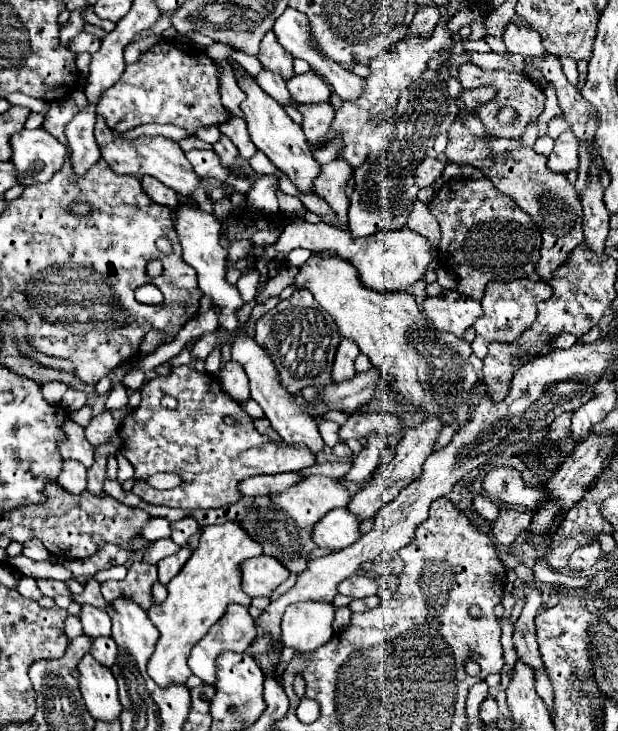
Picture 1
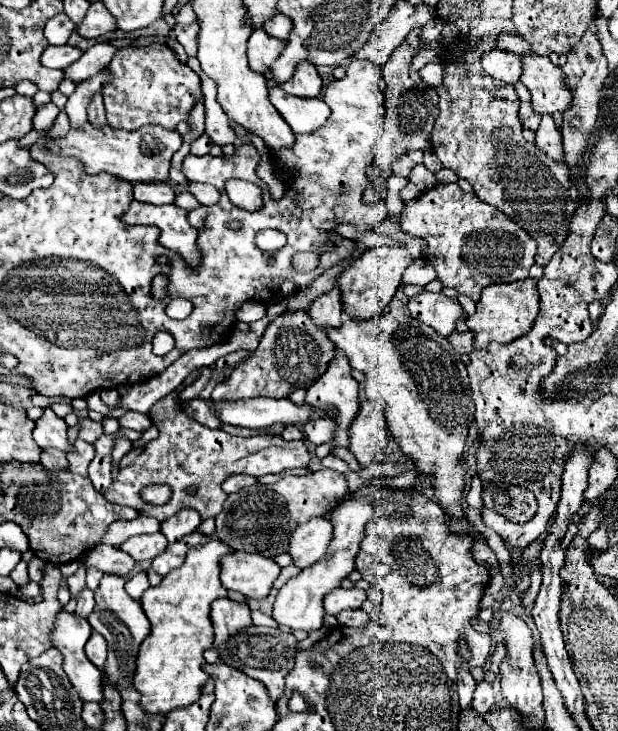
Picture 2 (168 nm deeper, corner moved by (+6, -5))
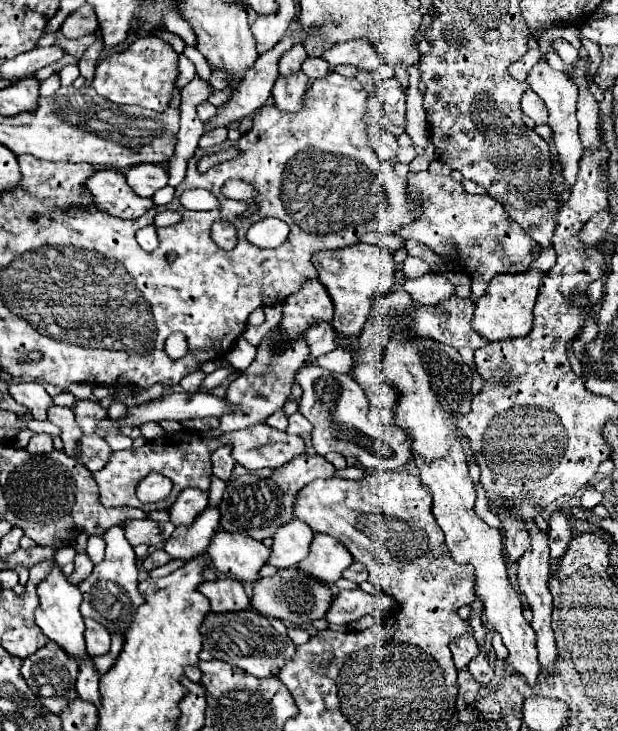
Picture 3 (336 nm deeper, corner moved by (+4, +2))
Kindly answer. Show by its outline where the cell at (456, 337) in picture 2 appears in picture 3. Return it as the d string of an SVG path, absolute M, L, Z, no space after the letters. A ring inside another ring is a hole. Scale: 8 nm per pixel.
M395 284L393 290L379 294L375 298L371 314L359 336L359 350L357 350L359 360L353 366L353 378L365 390L365 394L371 402L369 418L385 418L385 424L391 424L395 418L393 408L399 400L399 390L391 382L385 382L385 378L381 378L381 362L385 356L387 340L389 338L405 340L411 336L419 336L419 338L431 338L435 342L441 342L441 344L447 344L453 348L469 346L469 348L477 350L481 346L487 346L489 340L481 338L481 334L477 334L471 328L473 310L475 310L475 302L467 300L467 298L459 298L457 294L453 294L453 298L447 298L445 302L441 302L441 306L421 306L419 302L413 302L413 298L409 298L409 294L405 294L401 284Z

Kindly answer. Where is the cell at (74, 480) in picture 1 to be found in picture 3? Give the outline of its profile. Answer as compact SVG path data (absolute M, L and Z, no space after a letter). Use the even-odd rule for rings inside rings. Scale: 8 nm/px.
M33 434L27 444L27 450L31 454L47 454L53 450L53 438L49 434Z

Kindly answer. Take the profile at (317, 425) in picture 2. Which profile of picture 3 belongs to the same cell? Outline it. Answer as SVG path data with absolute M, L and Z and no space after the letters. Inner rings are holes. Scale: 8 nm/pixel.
M301 412L291 414L287 420L289 420L289 424L287 424L287 428L285 428L287 434L305 434L305 432L311 432L311 430L313 430L311 422L309 422Z

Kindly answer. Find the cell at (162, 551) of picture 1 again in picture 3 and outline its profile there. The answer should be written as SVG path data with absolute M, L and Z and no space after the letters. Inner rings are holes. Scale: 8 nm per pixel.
M131 520L125 524L125 536L131 546L147 544L157 546L173 534L173 522L155 522L155 520Z

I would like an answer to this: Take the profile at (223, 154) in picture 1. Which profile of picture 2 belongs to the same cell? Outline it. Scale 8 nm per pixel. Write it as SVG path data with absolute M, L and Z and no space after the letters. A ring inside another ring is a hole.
M188 57L187 65L199 75L201 85L203 85L203 95L205 95L205 133L207 133L207 137L219 147L235 143L237 135L229 127L229 117L223 113L223 109L221 109L221 105L217 103L217 97L215 97L215 93L217 93L215 81L211 81L211 77L207 77L203 73L197 57Z

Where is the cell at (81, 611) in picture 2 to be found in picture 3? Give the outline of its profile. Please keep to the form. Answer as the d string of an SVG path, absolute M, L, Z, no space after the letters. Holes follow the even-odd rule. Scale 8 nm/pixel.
M77 552L77 556L75 556L75 572L73 572L73 576L69 576L69 582L73 582L73 584L81 582L83 578L87 578L91 574L91 570L93 570L91 558L85 552Z

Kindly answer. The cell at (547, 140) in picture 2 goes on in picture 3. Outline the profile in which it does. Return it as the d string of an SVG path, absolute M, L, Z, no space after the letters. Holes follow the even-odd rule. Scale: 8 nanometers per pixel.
M527 90L521 98L521 110L523 114L527 114L529 118L535 120L535 124L545 124L547 122L547 110L545 104L541 102L541 98L537 98L537 94L533 94L533 90Z

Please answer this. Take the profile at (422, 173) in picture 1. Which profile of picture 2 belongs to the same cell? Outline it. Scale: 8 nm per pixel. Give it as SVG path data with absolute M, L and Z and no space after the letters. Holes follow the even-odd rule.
M401 157L401 159L397 159L397 161L393 163L393 173L407 179L407 177L411 175L413 167L415 167L415 163L413 163L409 157Z

